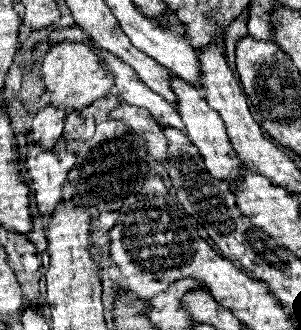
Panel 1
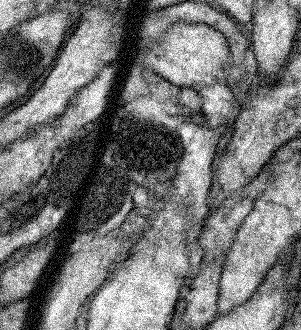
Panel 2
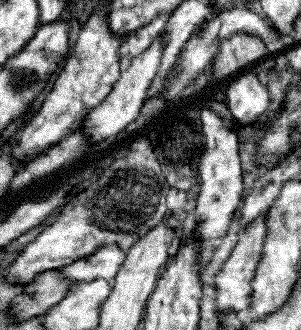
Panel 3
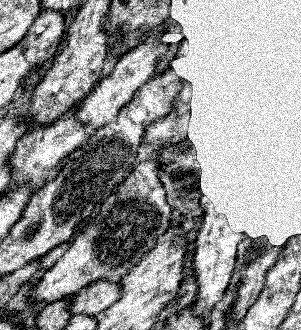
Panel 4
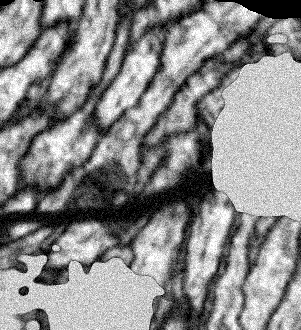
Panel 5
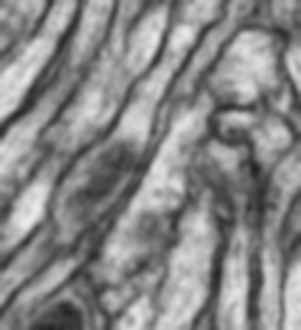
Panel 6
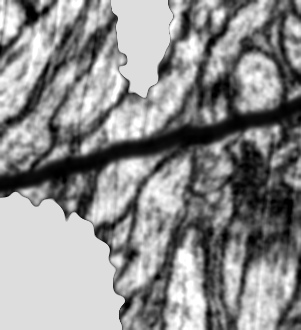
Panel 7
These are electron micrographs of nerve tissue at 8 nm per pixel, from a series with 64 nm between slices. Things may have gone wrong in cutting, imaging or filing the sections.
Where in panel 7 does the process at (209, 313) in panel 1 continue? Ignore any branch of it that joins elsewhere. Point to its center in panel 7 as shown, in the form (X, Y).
(117, 237)

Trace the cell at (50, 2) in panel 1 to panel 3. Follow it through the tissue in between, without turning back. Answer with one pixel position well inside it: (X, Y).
(285, 3)

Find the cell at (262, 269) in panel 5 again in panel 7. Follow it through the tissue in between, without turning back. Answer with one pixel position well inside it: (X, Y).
(271, 287)

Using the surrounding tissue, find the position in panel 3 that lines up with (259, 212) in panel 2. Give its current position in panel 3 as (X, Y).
(287, 193)

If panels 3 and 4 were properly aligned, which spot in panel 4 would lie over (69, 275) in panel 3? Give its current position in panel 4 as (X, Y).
(58, 313)

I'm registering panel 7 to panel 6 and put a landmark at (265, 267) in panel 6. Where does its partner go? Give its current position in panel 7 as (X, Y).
(228, 244)

